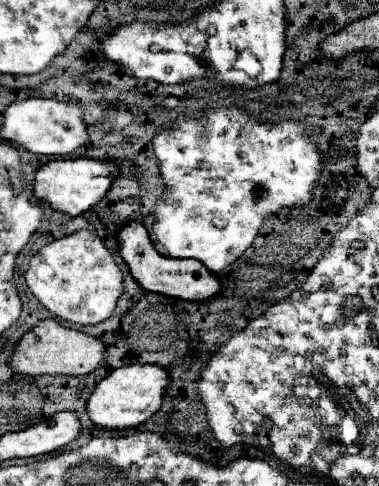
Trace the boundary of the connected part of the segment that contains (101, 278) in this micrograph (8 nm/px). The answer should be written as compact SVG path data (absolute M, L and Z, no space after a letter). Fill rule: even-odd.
M76 231L44 245L30 261L24 273L32 295L56 317L76 325L98 325L114 313L116 301L122 295L122 273L92 231Z

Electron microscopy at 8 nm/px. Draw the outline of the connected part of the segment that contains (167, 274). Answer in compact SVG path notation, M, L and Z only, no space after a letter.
M130 221L124 227L120 227L116 231L116 241L118 241L120 257L128 265L130 275L146 291L154 291L154 293L162 293L162 295L170 295L170 297L178 297L178 299L188 299L188 301L200 301L200 299L206 299L208 295L214 295L220 289L218 279L200 261L172 259L172 257L160 255L152 245L146 227L138 221Z

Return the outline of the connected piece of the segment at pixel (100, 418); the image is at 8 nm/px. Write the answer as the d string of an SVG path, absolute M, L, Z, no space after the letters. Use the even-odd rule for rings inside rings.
M136 363L136 365L114 369L96 385L92 395L88 397L86 415L92 421L94 429L122 431L122 429L138 427L160 409L164 387L168 387L168 373L158 365Z

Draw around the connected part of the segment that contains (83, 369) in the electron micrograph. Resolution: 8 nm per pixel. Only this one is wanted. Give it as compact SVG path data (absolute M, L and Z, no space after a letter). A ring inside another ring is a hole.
M44 319L16 343L10 367L22 375L86 375L104 363L104 351L100 339L62 327L54 319Z

